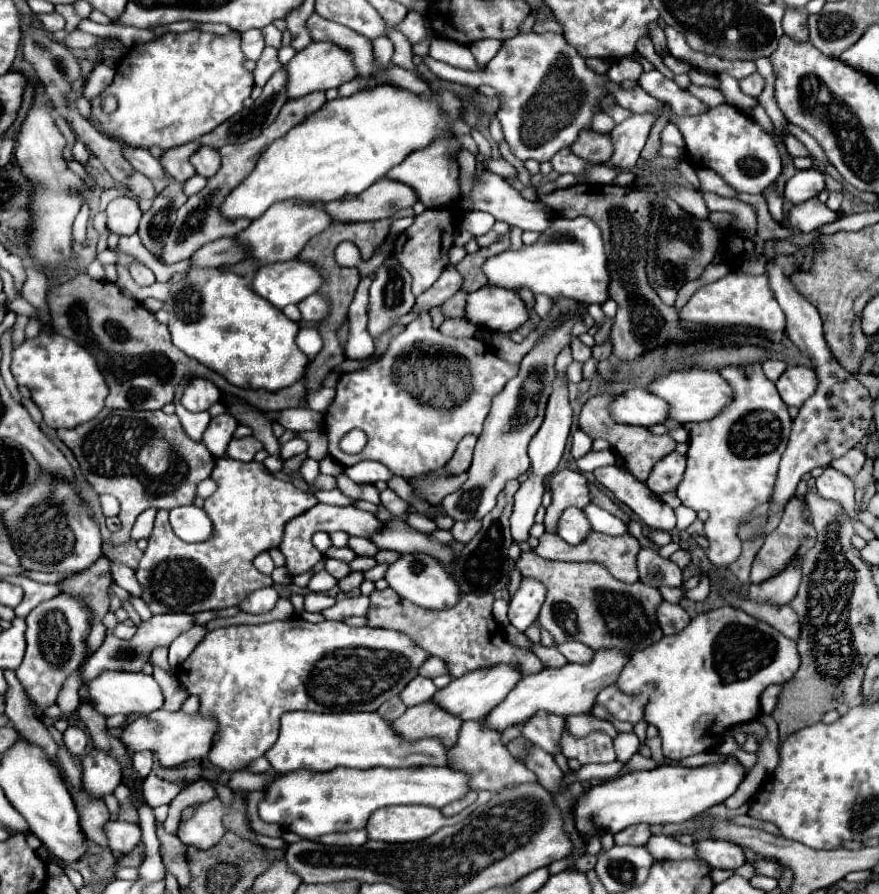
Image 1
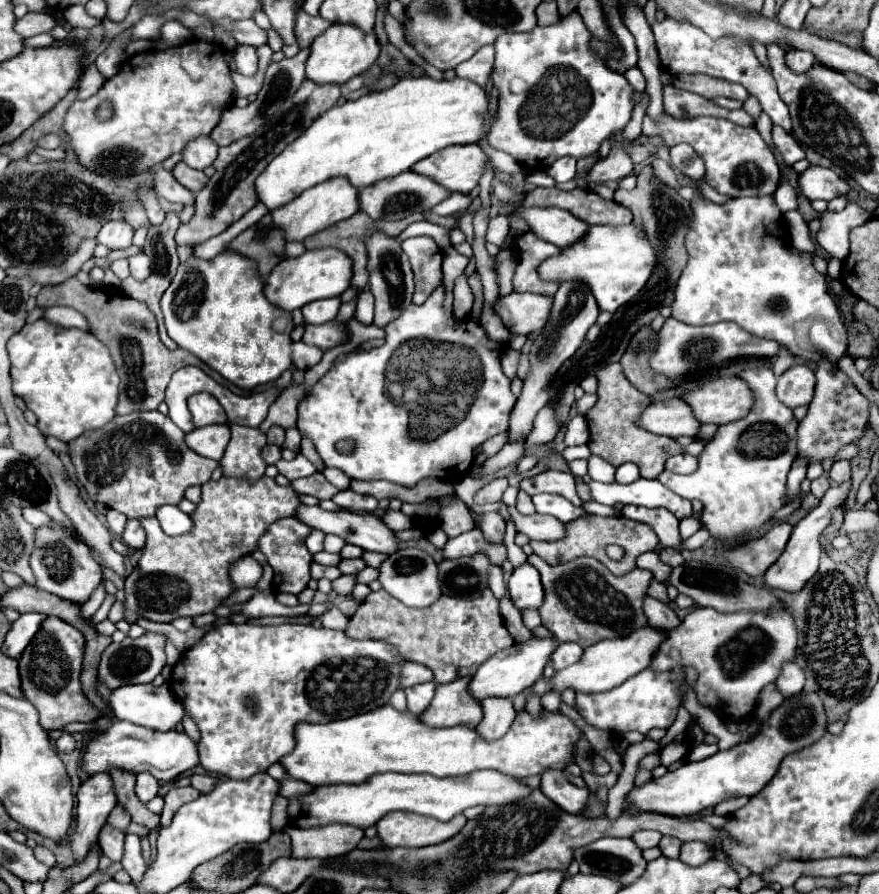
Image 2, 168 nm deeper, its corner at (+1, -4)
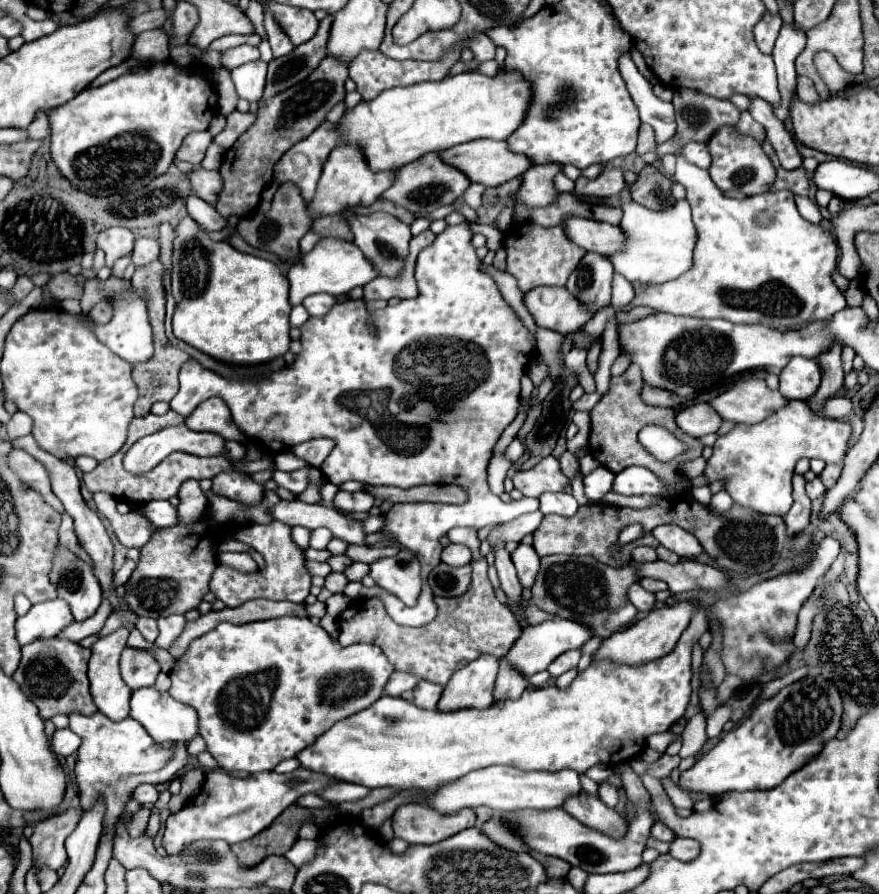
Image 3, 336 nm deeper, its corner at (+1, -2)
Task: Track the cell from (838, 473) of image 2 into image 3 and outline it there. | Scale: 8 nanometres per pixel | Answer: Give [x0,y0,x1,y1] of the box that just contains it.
[820,463,842,489]

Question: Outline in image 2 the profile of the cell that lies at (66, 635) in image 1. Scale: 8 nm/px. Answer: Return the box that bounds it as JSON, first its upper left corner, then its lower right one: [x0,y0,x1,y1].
[20,615,98,731]

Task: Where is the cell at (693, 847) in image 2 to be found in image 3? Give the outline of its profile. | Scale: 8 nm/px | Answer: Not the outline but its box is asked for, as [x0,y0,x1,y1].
[670,837,698,861]

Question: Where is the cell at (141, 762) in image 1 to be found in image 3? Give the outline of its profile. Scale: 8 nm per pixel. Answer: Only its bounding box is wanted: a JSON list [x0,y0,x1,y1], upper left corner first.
[132,785,158,805]

